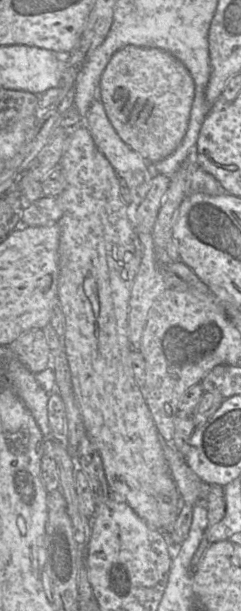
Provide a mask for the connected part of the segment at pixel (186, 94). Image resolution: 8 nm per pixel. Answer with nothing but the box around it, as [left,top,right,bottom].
[99,45,194,163]

